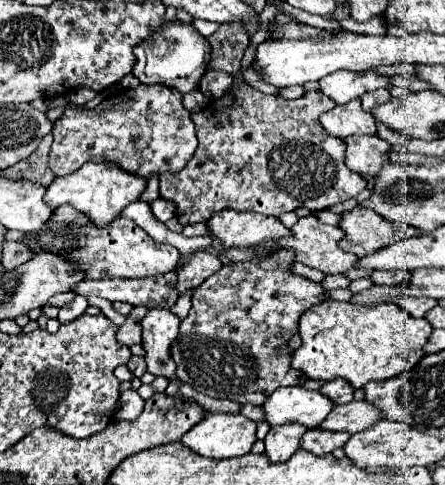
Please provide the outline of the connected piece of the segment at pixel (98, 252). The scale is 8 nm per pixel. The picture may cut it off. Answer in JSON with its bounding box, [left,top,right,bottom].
[40,206,180,278]

